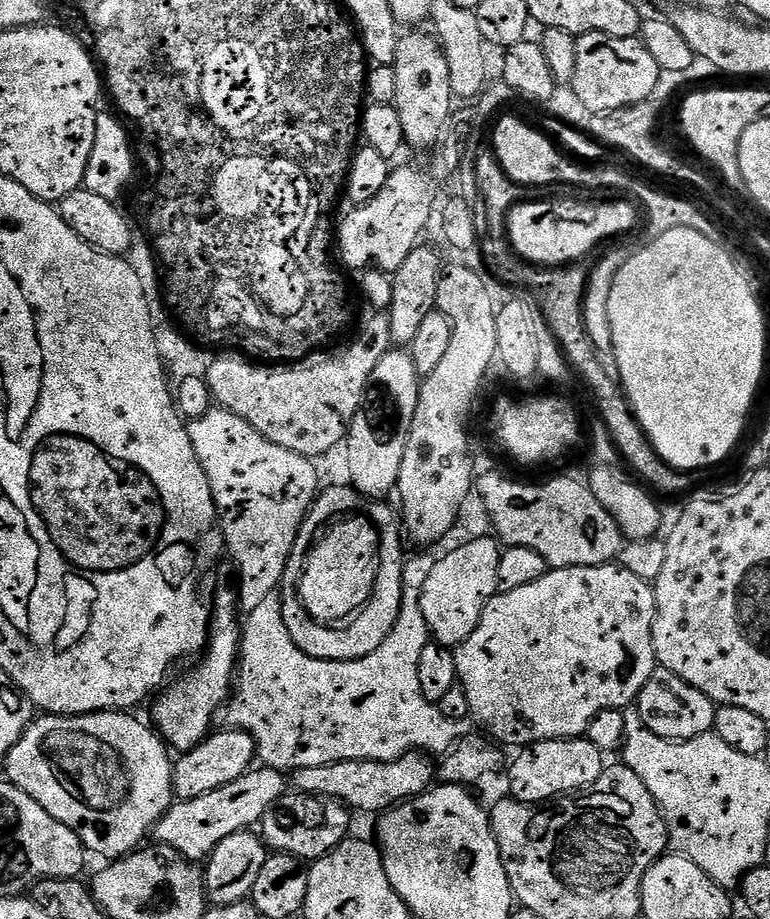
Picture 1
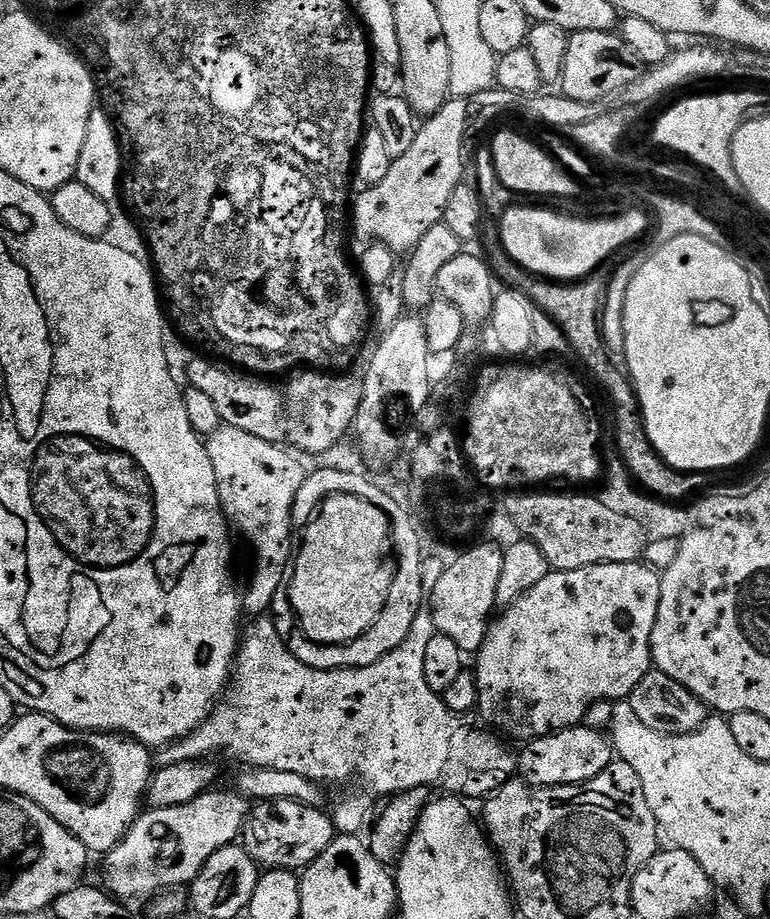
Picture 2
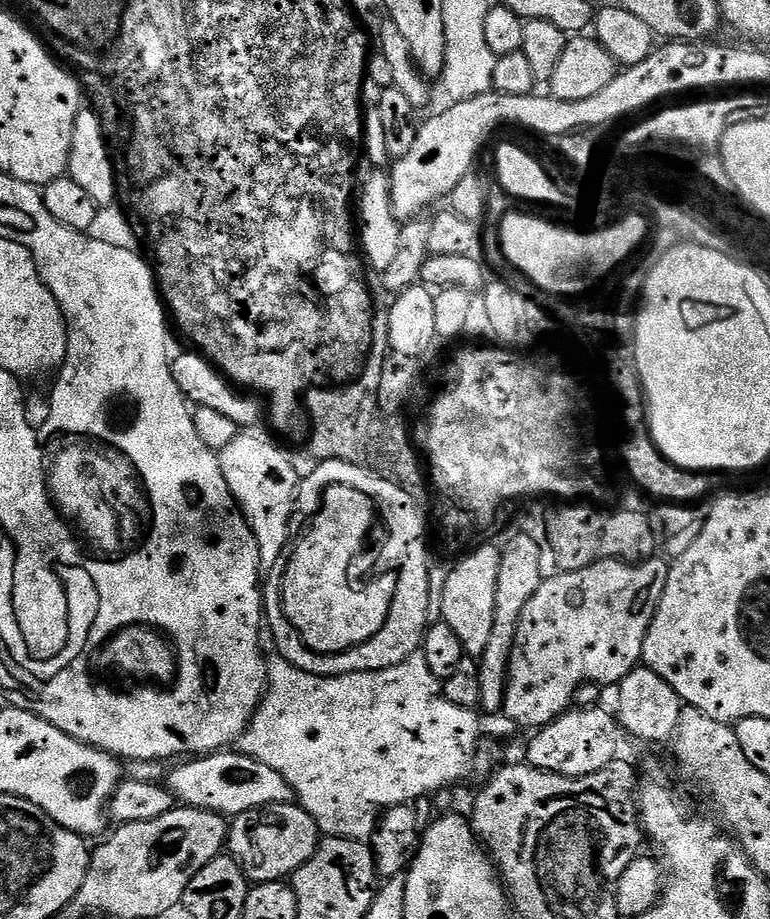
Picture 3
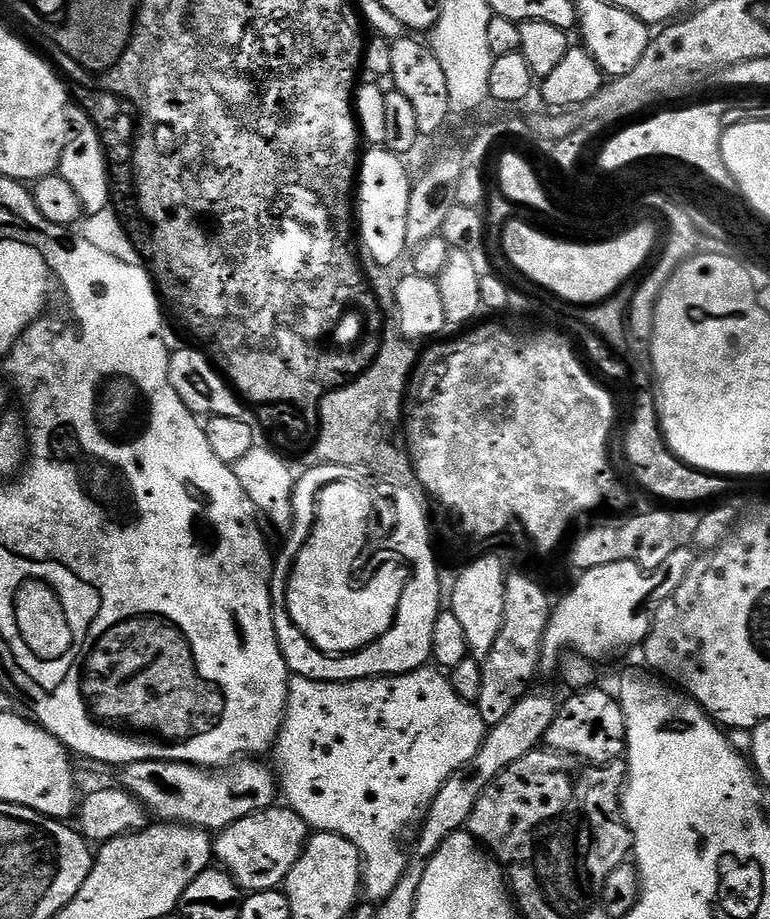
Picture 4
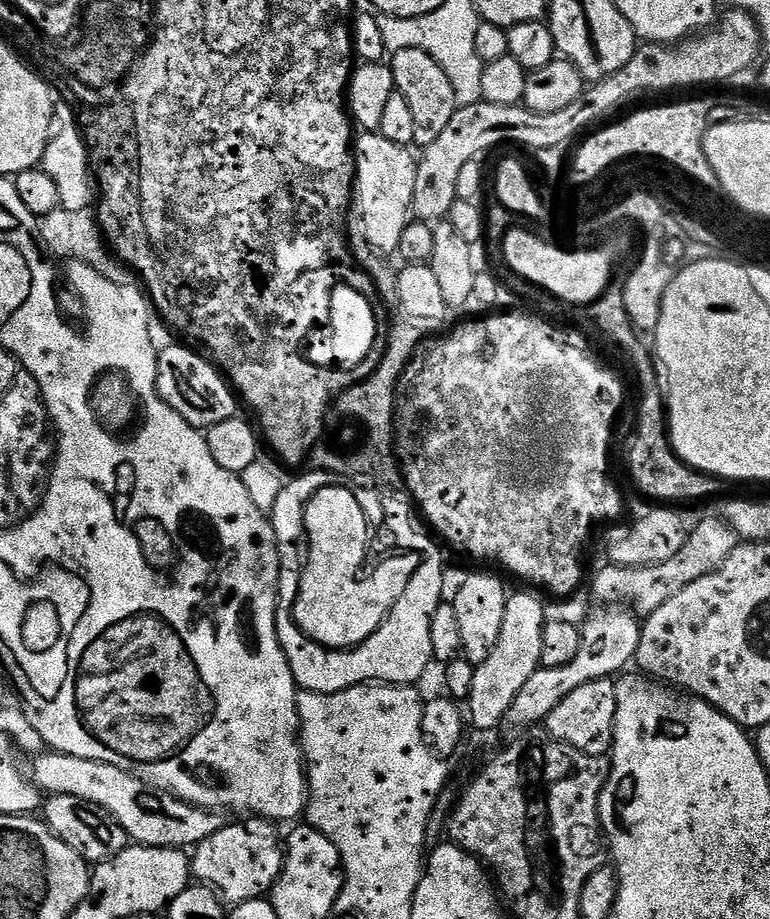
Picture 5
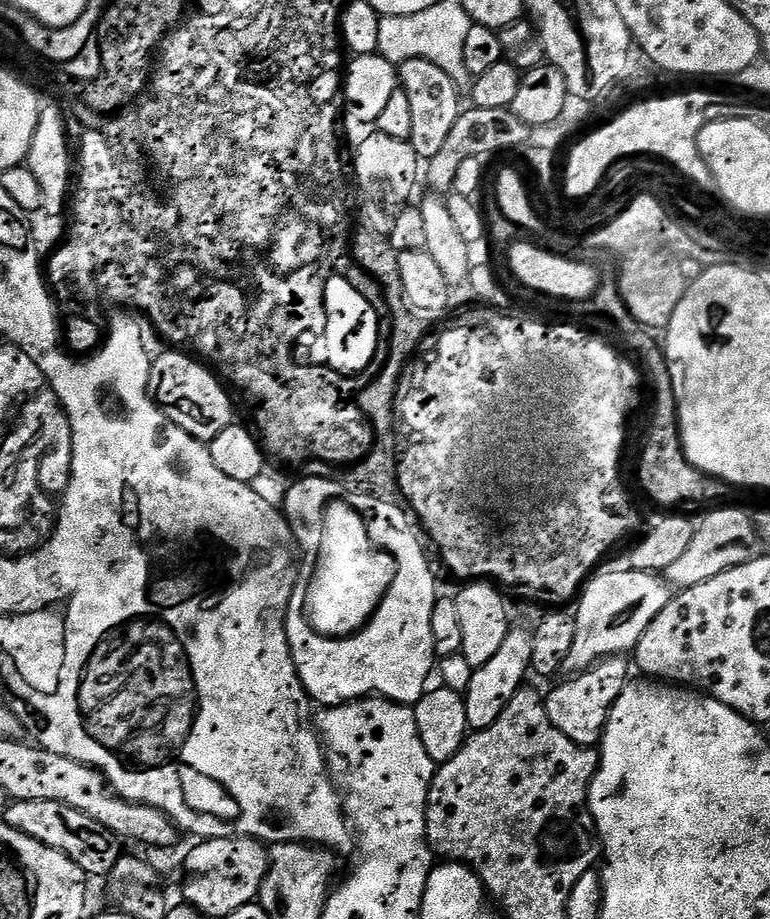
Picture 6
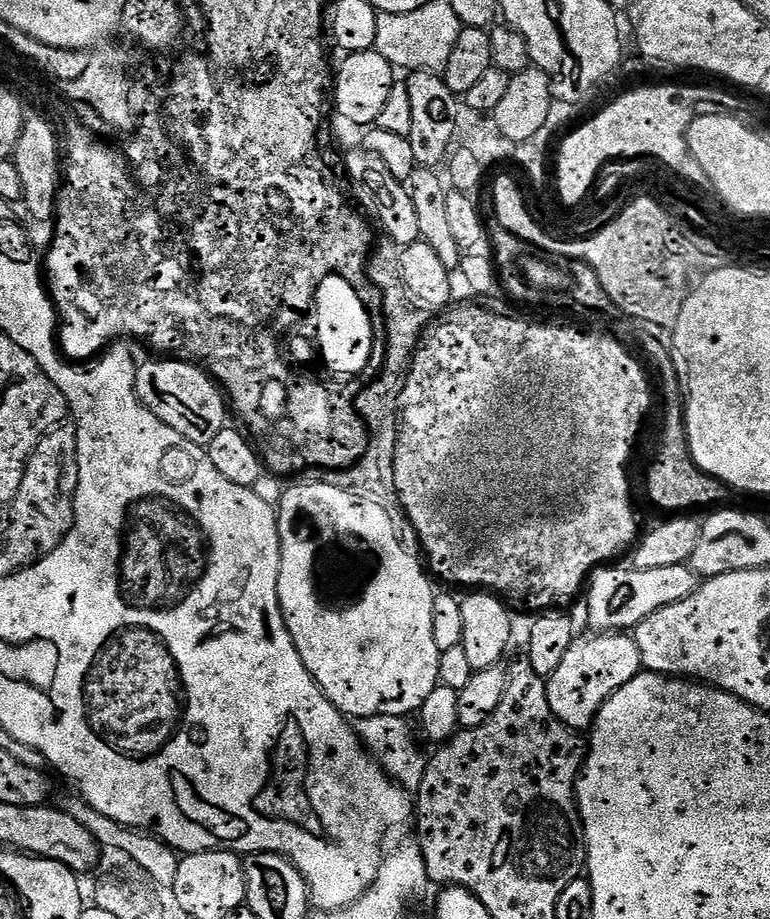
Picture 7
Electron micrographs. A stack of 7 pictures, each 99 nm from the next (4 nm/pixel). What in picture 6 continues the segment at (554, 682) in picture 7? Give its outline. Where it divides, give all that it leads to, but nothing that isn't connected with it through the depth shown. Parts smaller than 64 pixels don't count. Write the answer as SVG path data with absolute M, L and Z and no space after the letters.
M610 656L585 672L564 678L568 680L562 681L552 693L547 693L544 702L546 714L550 714L550 722L554 722L554 726L566 734L566 738L585 746L599 745L604 739L604 727L610 710L614 702L618 702L624 687L630 683L626 661L624 656Z

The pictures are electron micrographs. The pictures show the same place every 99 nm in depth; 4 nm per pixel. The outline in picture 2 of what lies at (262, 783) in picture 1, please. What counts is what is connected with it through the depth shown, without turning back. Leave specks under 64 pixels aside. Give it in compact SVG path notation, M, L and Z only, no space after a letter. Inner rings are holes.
M236 790L216 791L203 792L194 802L182 806L141 811L132 829L103 857L103 887L124 902L148 902L169 890L191 885L202 866L210 862L210 854L241 839L244 823L248 820L250 801L247 796ZM156 852L168 860L176 856L176 864L156 864Z

